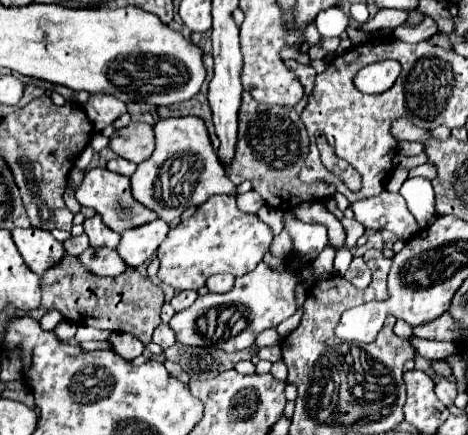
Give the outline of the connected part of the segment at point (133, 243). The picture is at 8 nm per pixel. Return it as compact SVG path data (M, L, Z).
M160 219L136 229L128 229L128 233L124 233L120 239L118 253L130 267L138 267L148 257L154 255L154 251L160 247L168 231L170 231L170 225Z

